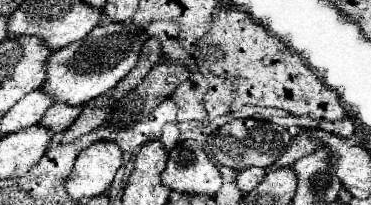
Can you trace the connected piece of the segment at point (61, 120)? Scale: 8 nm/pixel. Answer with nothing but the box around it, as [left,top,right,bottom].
[38,103,82,133]

